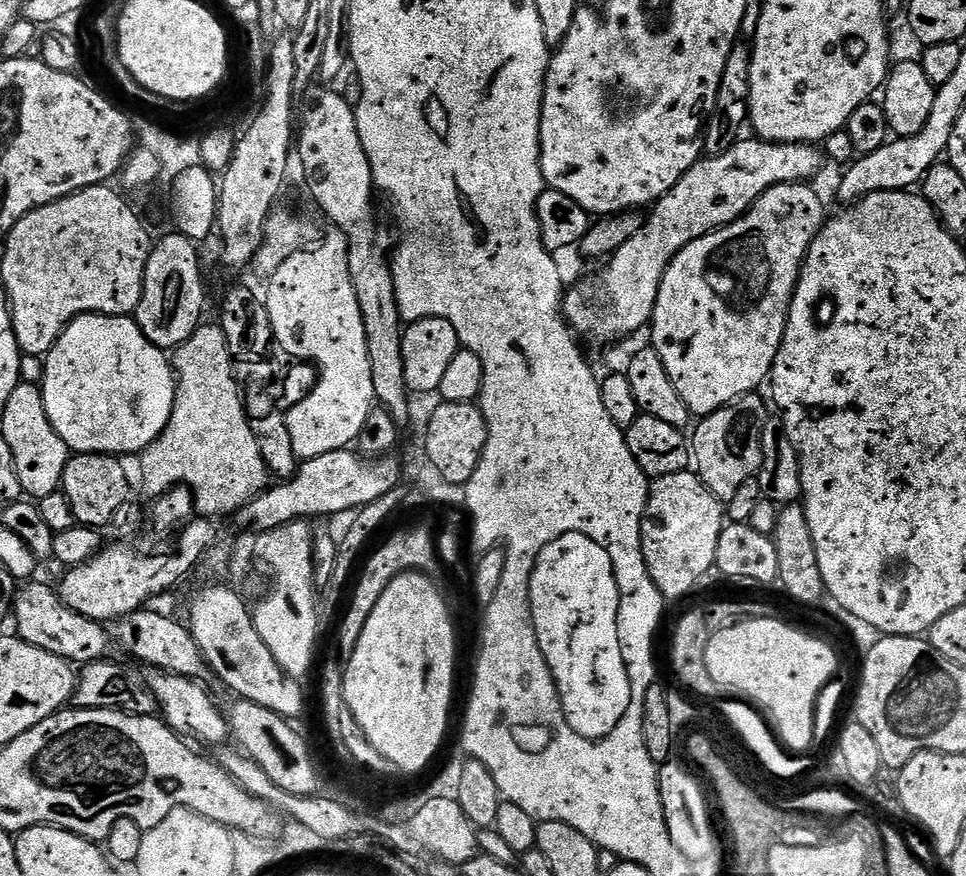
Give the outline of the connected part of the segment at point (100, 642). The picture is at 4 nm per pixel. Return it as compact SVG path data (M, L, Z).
M24 582L17 587L12 602L11 619L16 619L15 635L25 640L38 650L58 654L58 658L68 661L73 666L93 664L109 655L108 647L113 647L113 637L101 621L80 616L70 606L64 604L59 591L48 584Z

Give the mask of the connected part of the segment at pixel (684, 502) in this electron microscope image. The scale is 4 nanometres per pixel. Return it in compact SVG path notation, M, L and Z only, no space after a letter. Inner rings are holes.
M695 471L679 472L657 476L651 481L648 490L648 505L644 511L644 521L640 531L642 554L646 562L646 570L664 595L665 601L680 600L708 571L716 567L715 550L718 547L718 538L726 525L726 508L714 494L700 481Z

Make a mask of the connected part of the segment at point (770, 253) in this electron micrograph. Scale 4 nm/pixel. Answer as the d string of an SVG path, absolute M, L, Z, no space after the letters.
M801 182L798 184L779 184L770 190L766 190L753 202L752 207L744 215L739 216L736 221L726 225L725 228L717 228L715 232L690 242L690 246L682 249L670 262L670 266L660 283L656 305L652 311L650 321L652 340L650 340L650 344L651 347L655 348L658 358L662 358L662 366L666 366L666 374L670 374L670 382L674 382L674 390L678 390L682 402L686 402L688 411L693 417L703 418L720 408L725 408L727 404L735 404L740 397L755 393L759 389L756 387L763 380L765 383L771 377L774 358L778 354L780 343L784 337L790 302L794 298L794 290L804 265L804 259L814 242L814 238L826 223L824 204L820 201L819 194L811 188L812 186L811 183Z

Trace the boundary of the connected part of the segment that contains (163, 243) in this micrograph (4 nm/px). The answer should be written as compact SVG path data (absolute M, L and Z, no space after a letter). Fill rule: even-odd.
M172 234L172 236L164 236L161 240L157 239L152 245L152 253L150 258L146 262L146 274L144 275L144 285L142 286L142 298L138 302L136 311L134 313L134 319L136 325L142 330L142 334L146 334L146 338L154 346L163 348L165 350L175 350L180 347L181 344L186 343L201 327L200 315L204 312L204 280L200 277L200 256L196 253L197 245L190 241L185 236L179 234Z

